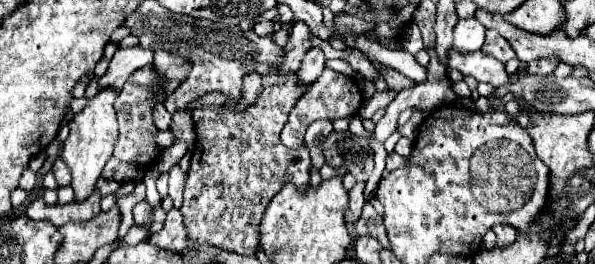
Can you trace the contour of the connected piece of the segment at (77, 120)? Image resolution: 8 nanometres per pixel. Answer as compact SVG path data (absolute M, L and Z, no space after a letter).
M105 89L97 93L93 99L89 99L85 109L73 117L69 125L71 127L69 137L65 139L61 147L61 159L71 169L71 177L73 177L71 189L75 193L77 203L83 203L93 193L95 183L101 177L101 171L113 153L113 147L117 141L117 119L115 119L115 109L113 109L115 97L117 97L117 91Z

